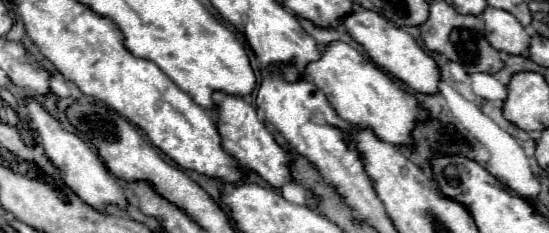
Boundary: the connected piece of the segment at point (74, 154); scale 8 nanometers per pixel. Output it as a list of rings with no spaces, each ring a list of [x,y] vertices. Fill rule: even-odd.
[[[34,96],[26,98],[26,108],[28,108],[28,114],[30,114],[32,126],[36,128],[36,132],[42,138],[46,156],[60,170],[62,180],[72,188],[72,192],[76,192],[76,196],[80,196],[80,200],[84,200],[86,204],[90,204],[98,210],[102,210],[102,204],[112,204],[112,206],[126,208],[128,200],[126,200],[118,180],[108,172],[108,168],[104,166],[100,156],[94,150],[90,150],[90,146],[84,140],[80,140],[76,134],[64,130],[60,126],[60,122],[54,116],[50,116],[48,110],[42,106],[42,102],[36,100]]]

